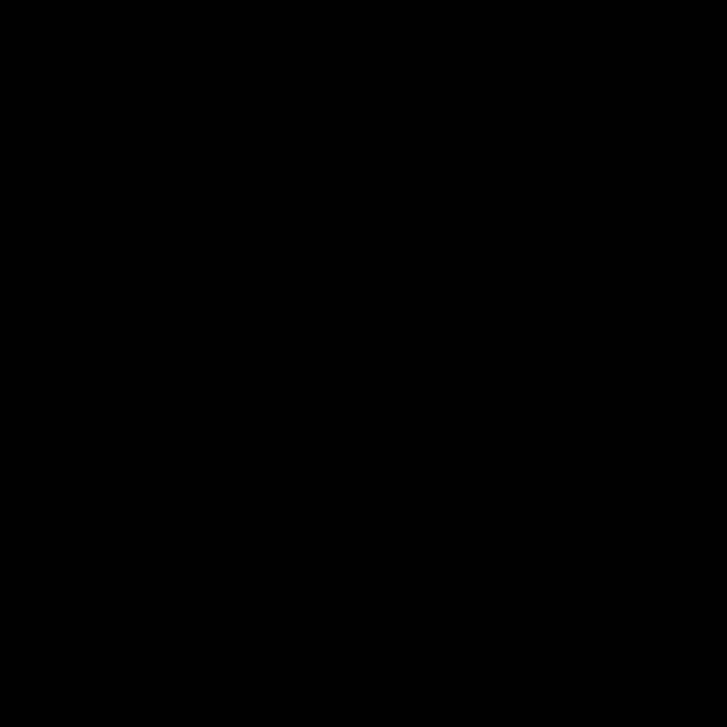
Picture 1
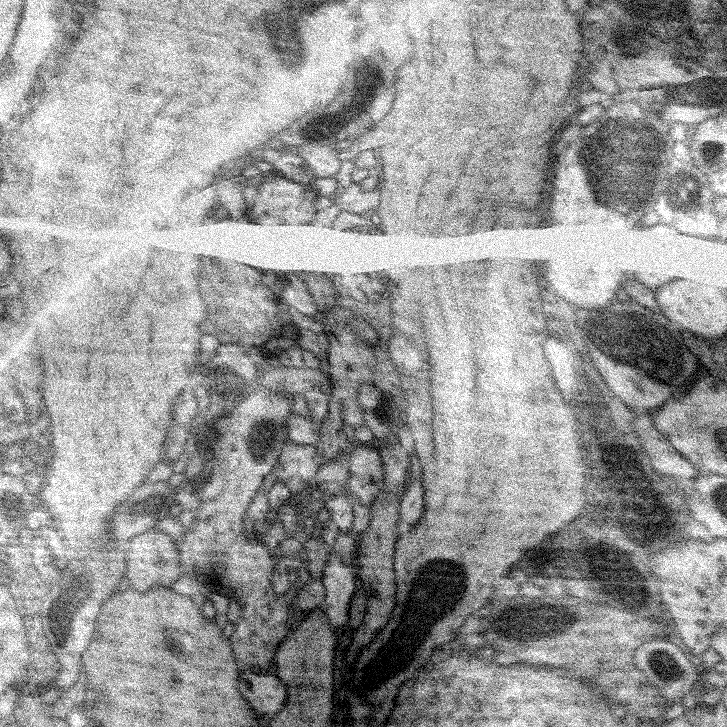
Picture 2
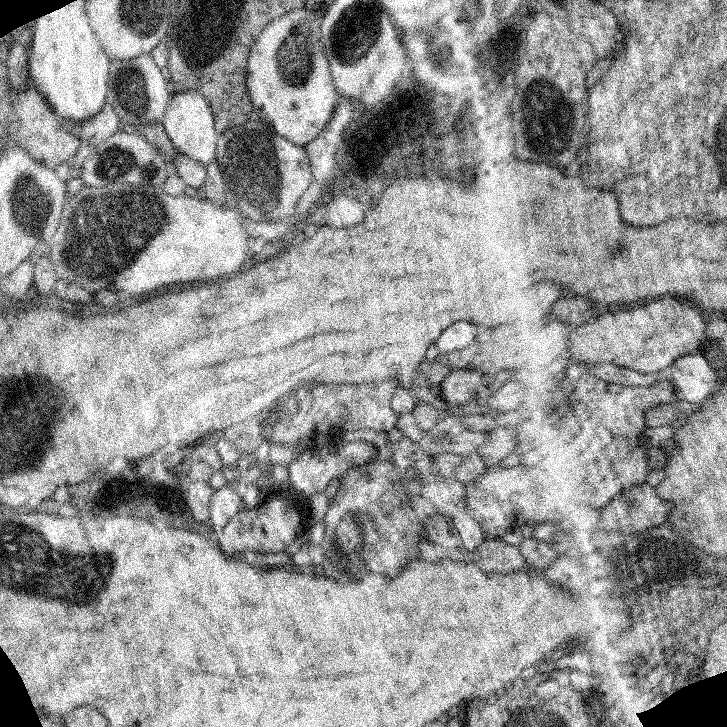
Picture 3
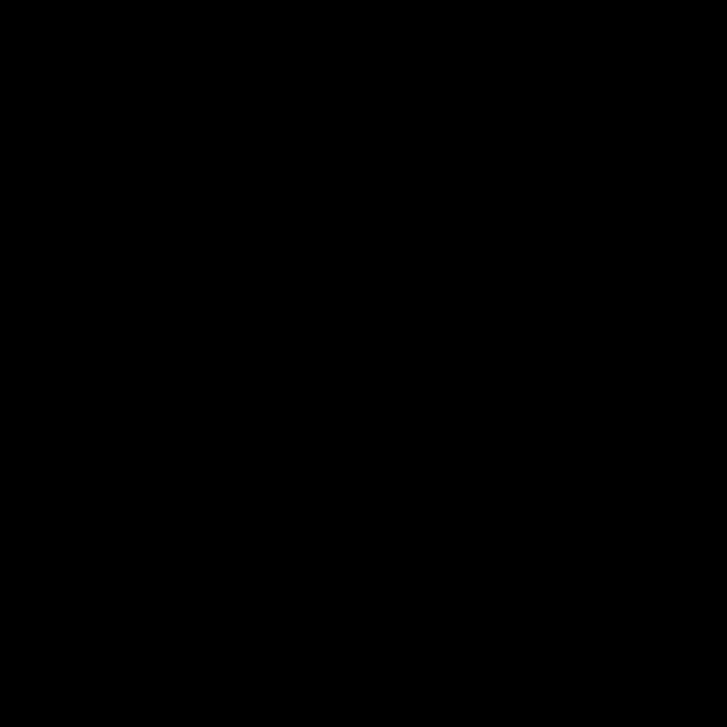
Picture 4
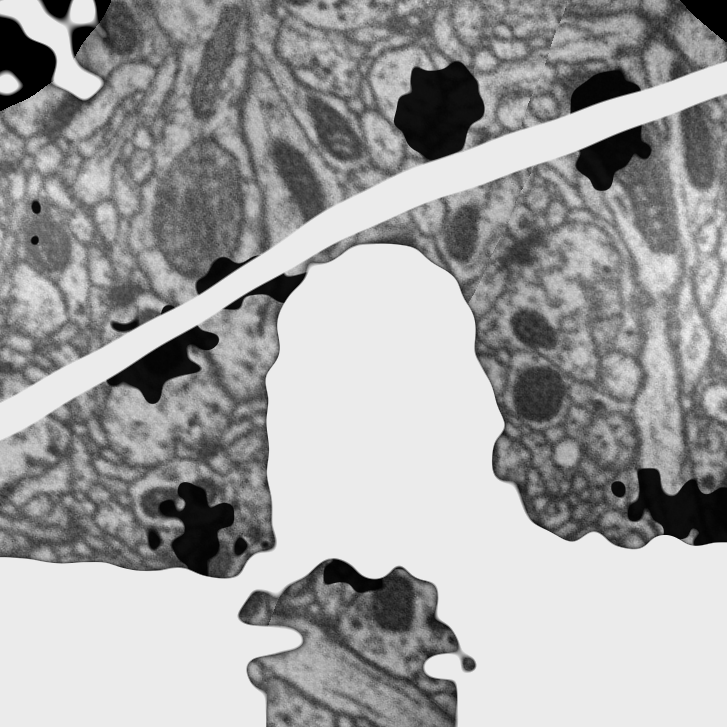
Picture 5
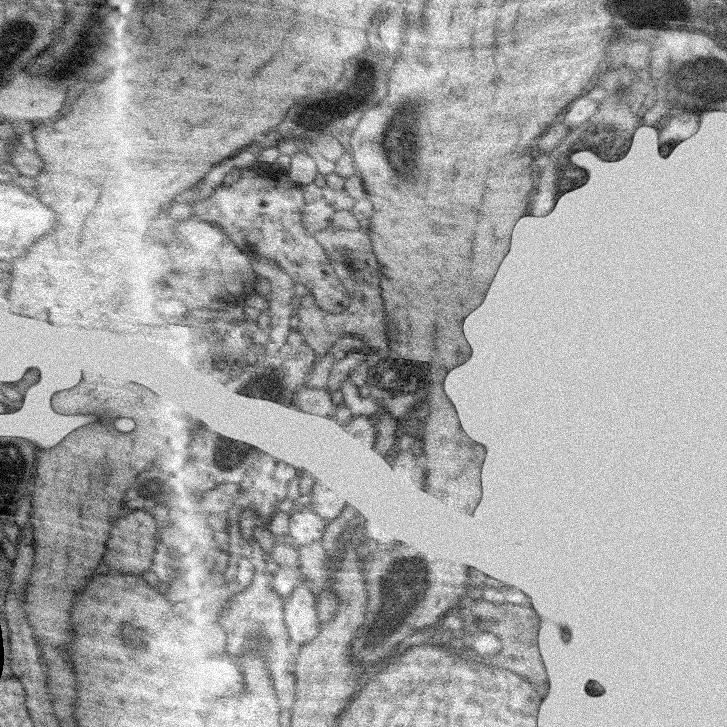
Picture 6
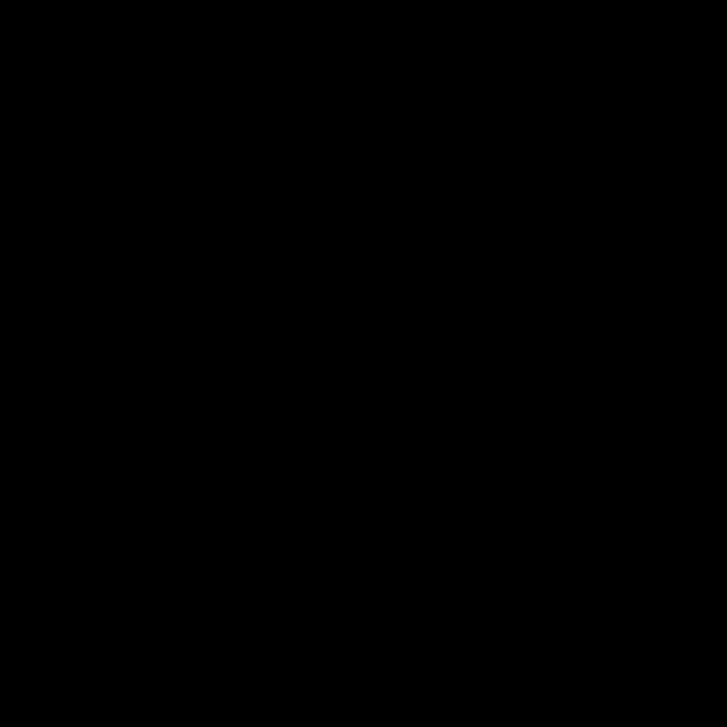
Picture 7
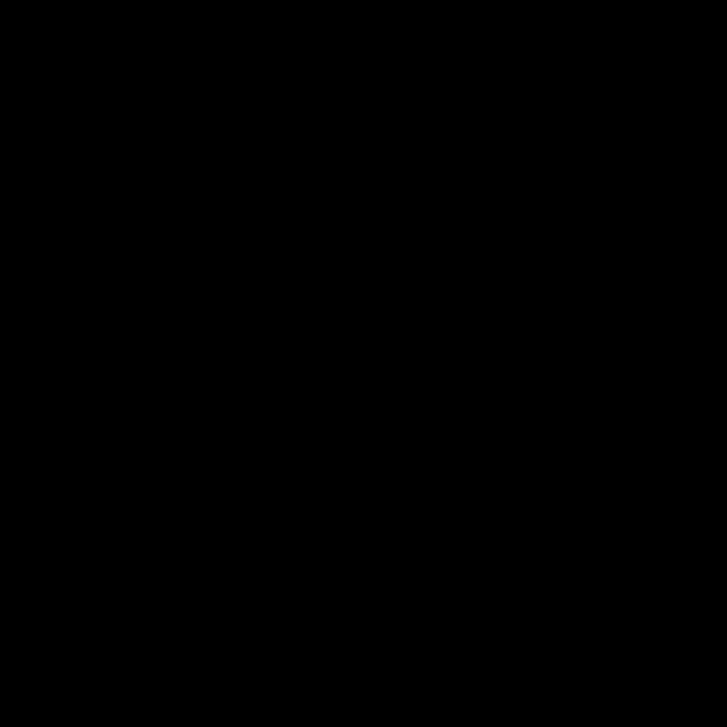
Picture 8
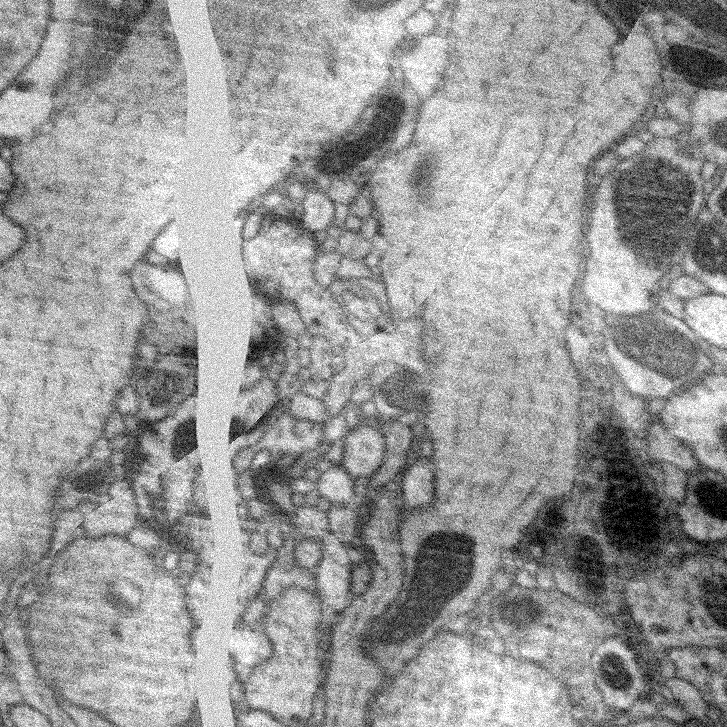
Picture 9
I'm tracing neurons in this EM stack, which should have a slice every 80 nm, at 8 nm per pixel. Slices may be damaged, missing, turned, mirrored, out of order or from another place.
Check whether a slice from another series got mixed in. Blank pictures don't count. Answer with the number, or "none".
5

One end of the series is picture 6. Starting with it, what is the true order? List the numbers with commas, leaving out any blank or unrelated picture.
6, 9, 2, 3

